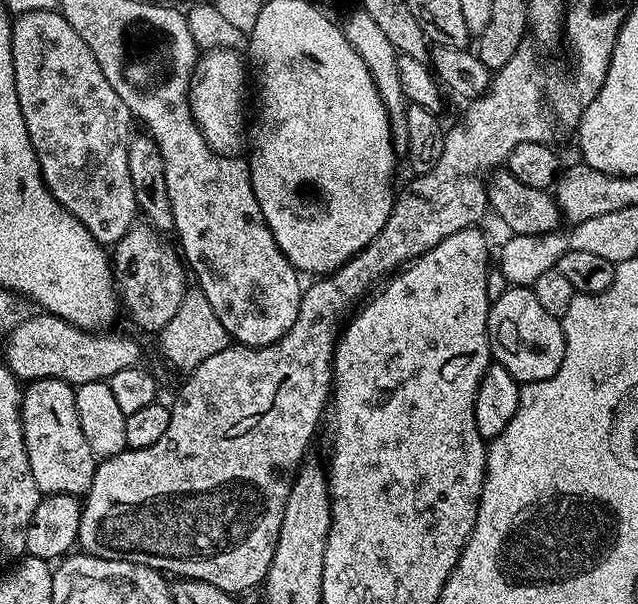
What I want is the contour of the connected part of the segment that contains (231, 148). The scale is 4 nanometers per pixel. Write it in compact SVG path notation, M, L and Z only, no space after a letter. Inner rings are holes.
M223 48L204 51L199 63L195 65L195 75L191 78L191 116L205 142L209 142L209 146L220 156L242 153L245 137L249 132L249 112L243 109L249 72L245 67L244 57L243 60L241 57L243 56L238 51Z

